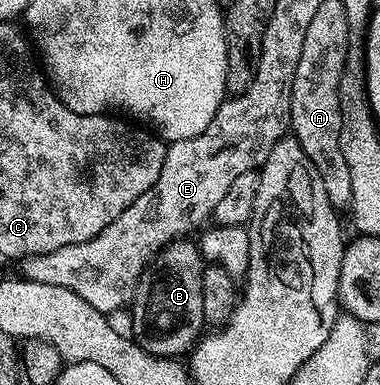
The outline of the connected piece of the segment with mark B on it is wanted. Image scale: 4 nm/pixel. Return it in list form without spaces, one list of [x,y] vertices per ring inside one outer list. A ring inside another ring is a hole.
[[[181,239],[172,241],[161,249],[144,268],[130,302],[130,333],[150,355],[180,359],[191,354],[192,346],[200,340],[206,325],[202,311],[202,271],[205,264],[204,258],[200,255],[199,244],[192,239]]]

